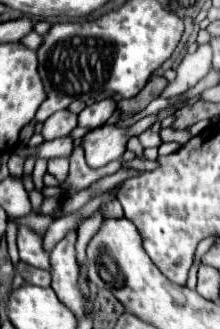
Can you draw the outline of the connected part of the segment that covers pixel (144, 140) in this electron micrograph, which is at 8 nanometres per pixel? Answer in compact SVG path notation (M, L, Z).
M150 128L150 130L146 130L146 132L142 132L142 134L138 136L138 140L140 140L140 144L142 144L142 146L156 146L156 148L158 148L158 146L162 144L162 142L160 142L158 132L156 132L156 130L152 130L152 128Z

